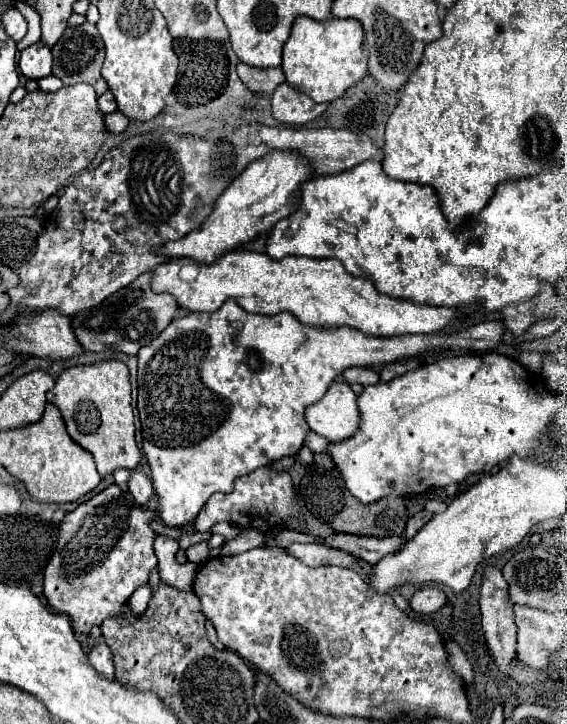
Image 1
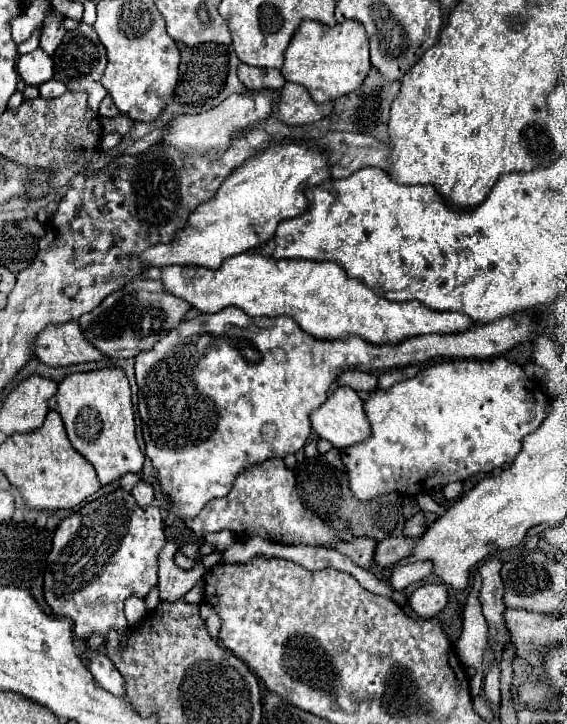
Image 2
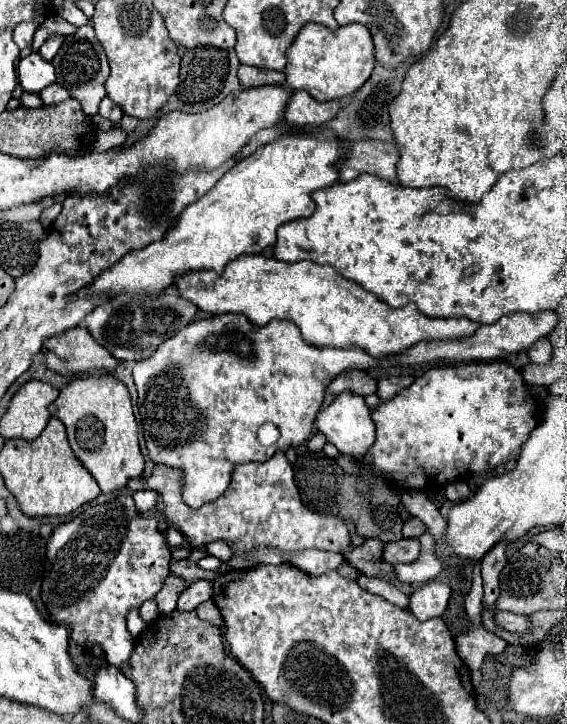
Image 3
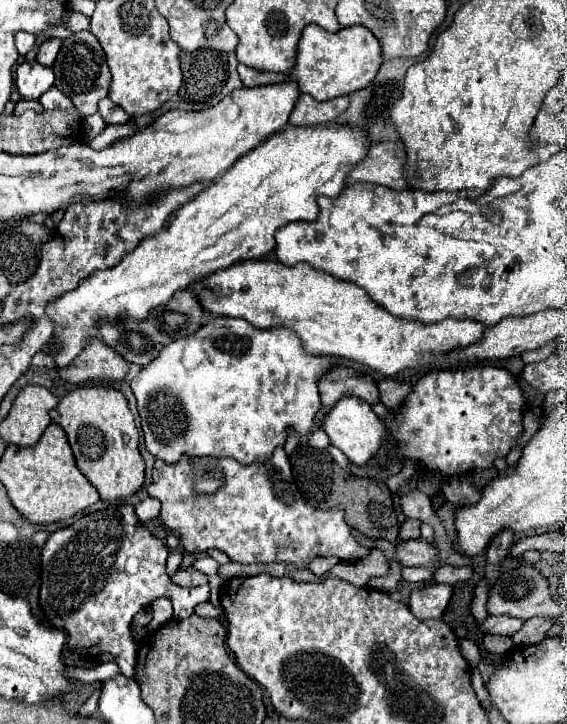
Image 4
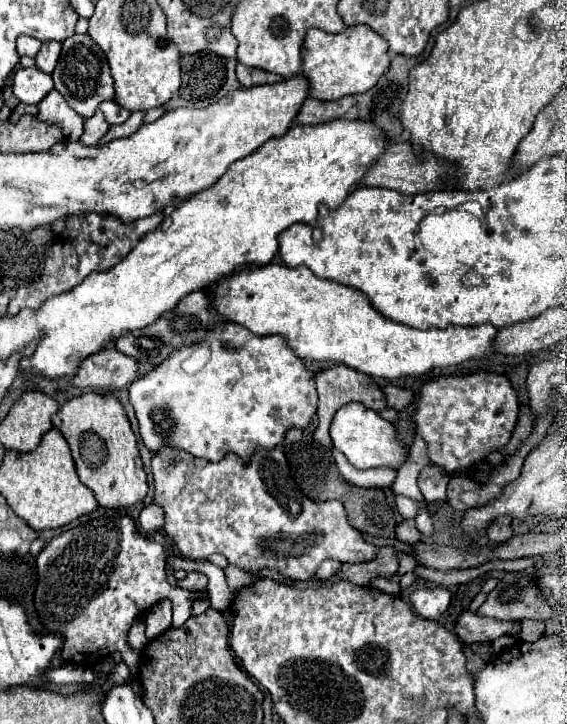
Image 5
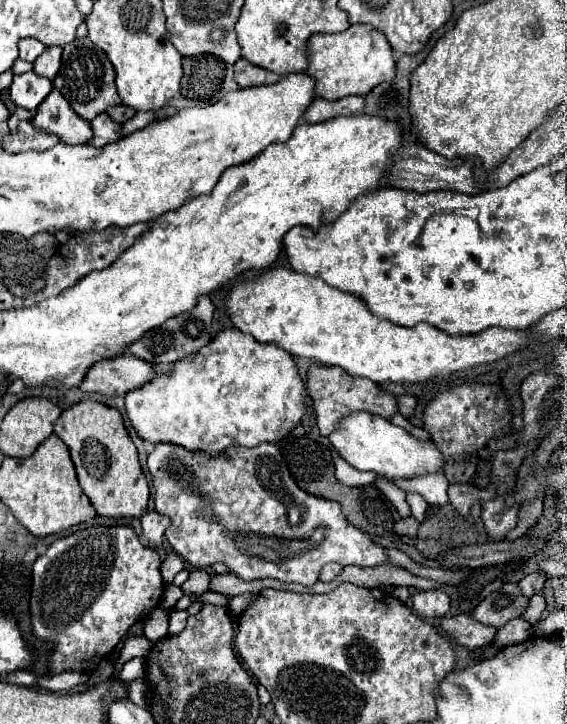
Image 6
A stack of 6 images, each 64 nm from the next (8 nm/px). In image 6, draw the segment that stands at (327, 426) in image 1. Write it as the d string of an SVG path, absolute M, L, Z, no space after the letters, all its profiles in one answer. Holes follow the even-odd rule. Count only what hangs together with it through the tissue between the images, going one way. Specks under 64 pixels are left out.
M354 412L346 416L336 432L332 432L330 442L340 452L340 456L358 470L372 470L390 480L396 478L418 478L426 474L438 474L446 468L446 458L436 448L432 440L418 440L400 426L394 426L386 418L378 418L368 412Z

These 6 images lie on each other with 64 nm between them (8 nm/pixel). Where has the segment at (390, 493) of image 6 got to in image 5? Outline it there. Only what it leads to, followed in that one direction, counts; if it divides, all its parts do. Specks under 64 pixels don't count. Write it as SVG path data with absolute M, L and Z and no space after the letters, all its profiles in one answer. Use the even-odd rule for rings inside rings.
M394 494L394 498L396 498L398 512L400 512L404 518L414 518L414 516L416 516L418 504L414 504L412 500L408 500L408 498L406 498L406 496L402 496L402 494Z

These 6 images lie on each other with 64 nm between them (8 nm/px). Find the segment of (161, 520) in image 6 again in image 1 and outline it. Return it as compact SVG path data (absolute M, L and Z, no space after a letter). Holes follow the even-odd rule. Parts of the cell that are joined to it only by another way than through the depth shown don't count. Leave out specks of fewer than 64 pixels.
M132 470L130 474L132 474L132 476L130 476L130 482L128 482L130 494L134 496L134 500L136 500L140 506L144 506L144 504L150 500L154 488L152 488L150 480L148 480L140 470Z

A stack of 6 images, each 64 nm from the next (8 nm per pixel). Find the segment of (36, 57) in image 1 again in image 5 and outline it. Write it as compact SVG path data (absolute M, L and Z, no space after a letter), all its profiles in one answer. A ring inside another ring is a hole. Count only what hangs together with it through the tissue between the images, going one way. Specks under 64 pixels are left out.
M36 66L18 70L14 74L14 86L12 86L12 90L14 90L14 96L22 104L28 104L28 106L38 104L52 88L54 88L52 76L40 72Z

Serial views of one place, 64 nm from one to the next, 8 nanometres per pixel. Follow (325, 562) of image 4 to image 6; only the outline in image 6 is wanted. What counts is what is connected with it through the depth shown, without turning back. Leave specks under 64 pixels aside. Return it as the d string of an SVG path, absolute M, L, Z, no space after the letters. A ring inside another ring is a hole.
M334 562L332 564L326 564L322 568L322 572L320 572L320 580L322 582L332 582L340 572L342 572L342 566L340 564L334 564Z

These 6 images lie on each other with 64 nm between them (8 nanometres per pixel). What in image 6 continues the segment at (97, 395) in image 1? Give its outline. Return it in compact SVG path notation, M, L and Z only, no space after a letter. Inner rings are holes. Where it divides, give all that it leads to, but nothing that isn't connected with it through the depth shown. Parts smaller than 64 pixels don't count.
M84 400L62 412L54 424L54 434L68 446L80 486L98 516L118 520L146 514L150 488L142 474L136 446L132 444L116 408Z

